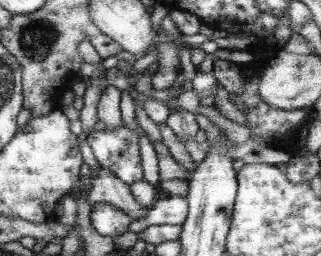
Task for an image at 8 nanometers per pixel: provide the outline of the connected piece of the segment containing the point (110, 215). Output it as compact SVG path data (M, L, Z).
M94 203L92 209L90 221L92 227L100 235L114 239L128 232L128 226L132 220L129 215L125 214L125 211L119 210L108 203Z

